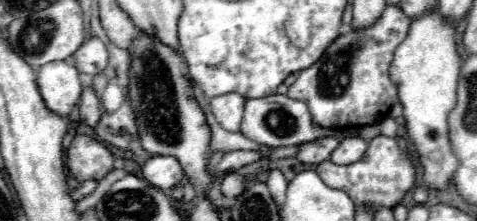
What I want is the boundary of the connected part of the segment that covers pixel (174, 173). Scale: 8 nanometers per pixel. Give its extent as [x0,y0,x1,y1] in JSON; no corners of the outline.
[143,155,185,191]

